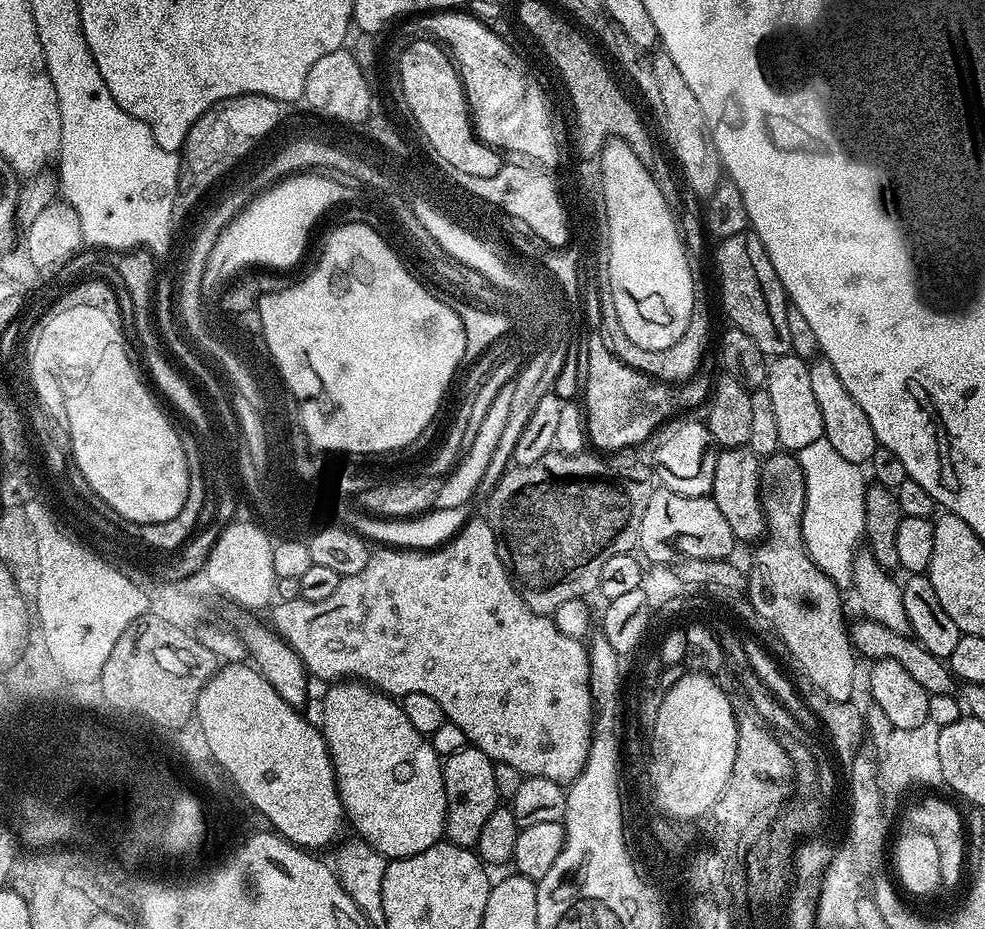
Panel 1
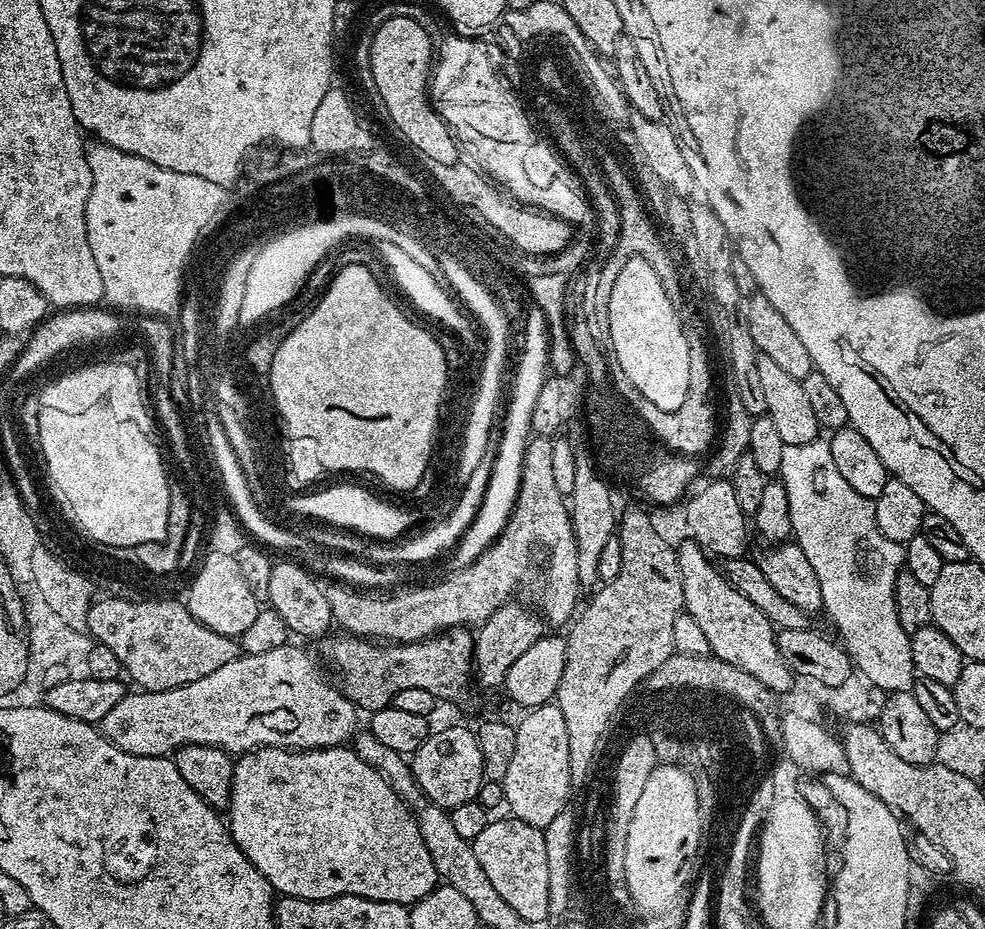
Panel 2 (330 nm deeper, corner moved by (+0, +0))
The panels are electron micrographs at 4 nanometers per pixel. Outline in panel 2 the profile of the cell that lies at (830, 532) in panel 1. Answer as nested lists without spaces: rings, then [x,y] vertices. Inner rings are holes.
[[[817,438],[806,442],[802,446],[794,446],[793,444],[784,445],[778,476],[779,479],[784,481],[784,485],[786,486],[786,498],[790,498],[790,522],[792,523],[794,543],[800,547],[802,554],[806,554],[806,559],[810,562],[810,566],[814,566],[814,574],[818,574],[818,586],[822,586],[823,611],[825,613],[828,612],[829,618],[836,623],[836,628],[840,631],[841,636],[839,636],[839,639],[842,641],[844,647],[848,649],[848,655],[852,658],[855,670],[866,674],[871,679],[874,689],[882,690],[884,694],[909,691],[912,687],[912,681],[918,675],[912,661],[912,655],[910,654],[910,642],[912,638],[910,633],[902,626],[902,622],[898,622],[898,614],[894,606],[894,582],[898,573],[904,568],[904,545],[890,542],[890,538],[886,538],[882,534],[882,530],[878,530],[875,503],[866,499],[862,494],[858,494],[858,490],[852,489],[846,483],[846,478],[842,478],[842,473],[838,471],[838,466],[834,466],[834,454],[830,454],[830,446],[827,439]]]

